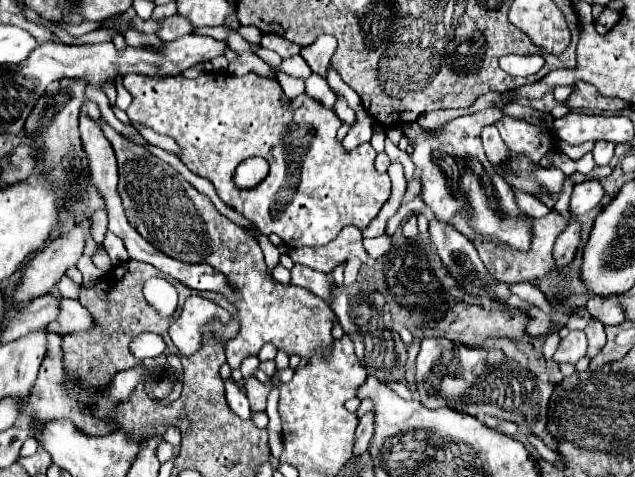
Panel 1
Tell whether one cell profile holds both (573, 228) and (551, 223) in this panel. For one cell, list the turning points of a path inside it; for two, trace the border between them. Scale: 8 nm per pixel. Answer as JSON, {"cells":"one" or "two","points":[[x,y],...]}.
{"cells":"two","points":[[554,269],[552,252],[554,249],[556,238],[558,238],[558,236],[568,227],[568,224],[571,222],[572,218]]}

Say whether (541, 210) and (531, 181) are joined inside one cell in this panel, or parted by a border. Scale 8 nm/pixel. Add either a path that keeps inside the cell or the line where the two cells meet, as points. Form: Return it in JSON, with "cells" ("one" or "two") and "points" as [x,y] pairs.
{"cells":"two","points":[[512,188],[517,188],[522,192],[532,194],[532,196],[535,196],[537,199],[540,199],[550,210]]}

